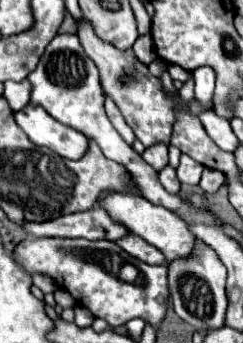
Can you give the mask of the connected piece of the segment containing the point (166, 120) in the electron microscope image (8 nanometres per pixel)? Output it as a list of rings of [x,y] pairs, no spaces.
[[[88,20],[84,22],[78,22],[78,38],[88,54],[88,58],[94,60],[96,68],[100,70],[100,82],[102,82],[102,88],[104,92],[116,102],[116,106],[120,108],[126,124],[134,130],[136,138],[146,146],[154,146],[158,142],[170,146],[170,134],[172,134],[172,124],[176,120],[176,102],[172,102],[162,86],[160,86],[160,80],[156,76],[150,74],[150,70],[138,62],[138,58],[134,56],[132,50],[118,50],[114,48],[112,44],[108,42],[102,42]]]

